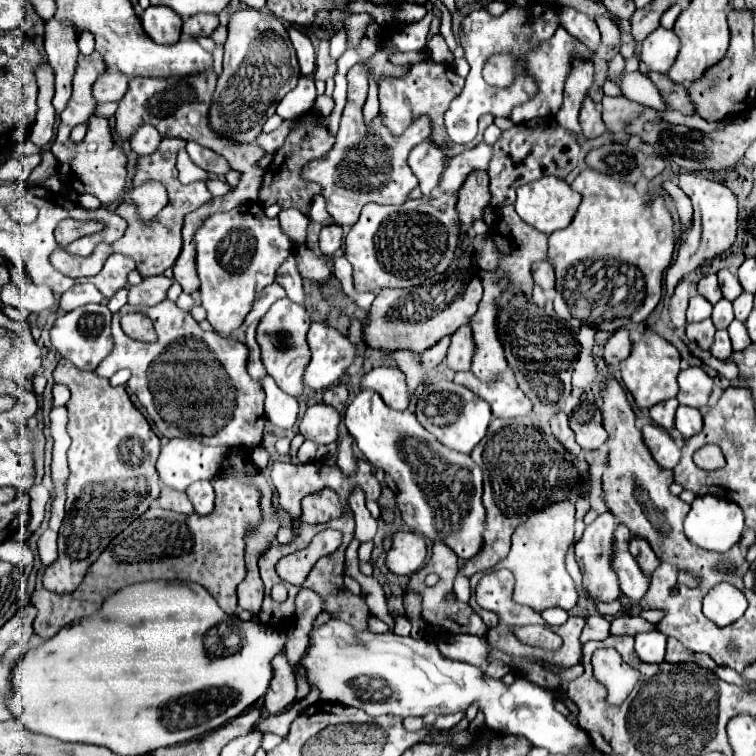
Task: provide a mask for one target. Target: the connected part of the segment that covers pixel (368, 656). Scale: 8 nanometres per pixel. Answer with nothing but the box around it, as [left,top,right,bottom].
[300,620,590,754]

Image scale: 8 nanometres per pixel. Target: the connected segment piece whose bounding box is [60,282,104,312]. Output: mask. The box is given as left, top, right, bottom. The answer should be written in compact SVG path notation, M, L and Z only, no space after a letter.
M84 282L84 284L72 286L68 292L62 294L60 310L70 312L78 306L84 306L84 304L90 304L90 302L102 302L102 300L104 300L104 296L100 296L100 292L96 292L96 286Z

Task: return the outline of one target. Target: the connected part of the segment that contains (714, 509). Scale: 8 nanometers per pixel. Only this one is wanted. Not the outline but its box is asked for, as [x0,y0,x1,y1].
[684,496,746,552]

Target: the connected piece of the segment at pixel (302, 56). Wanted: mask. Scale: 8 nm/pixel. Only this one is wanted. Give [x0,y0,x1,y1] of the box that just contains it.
[288,26,316,76]

